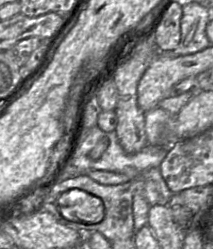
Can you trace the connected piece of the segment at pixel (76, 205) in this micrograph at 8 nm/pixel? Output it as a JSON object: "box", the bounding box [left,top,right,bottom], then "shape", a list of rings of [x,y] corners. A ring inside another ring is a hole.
{"box":[57,189,104,224],"shape":[[[70,189],[62,193],[57,206],[61,214],[70,221],[92,224],[104,218],[103,201],[80,189]]]}

